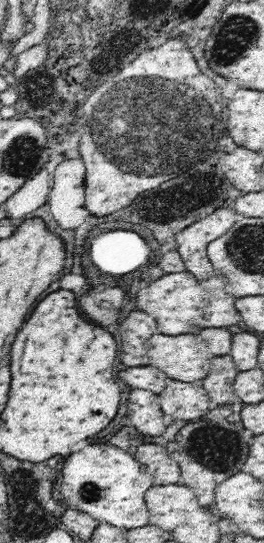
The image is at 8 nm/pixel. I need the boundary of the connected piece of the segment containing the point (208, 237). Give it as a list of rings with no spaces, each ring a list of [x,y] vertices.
[[[215,210],[209,218],[203,218],[197,224],[190,224],[189,228],[181,230],[177,240],[177,251],[184,260],[186,271],[197,280],[207,280],[217,272],[207,254],[207,246],[226,232],[238,221],[236,210]]]

